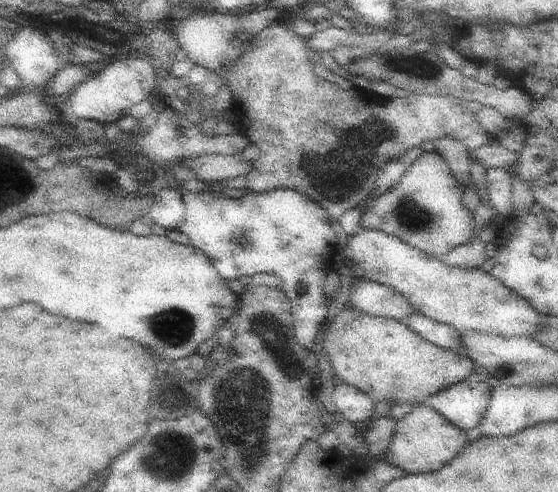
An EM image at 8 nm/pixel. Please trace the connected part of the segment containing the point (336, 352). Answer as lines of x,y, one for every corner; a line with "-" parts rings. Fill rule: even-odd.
348,306
338,316
326,317
319,338
323,338
335,377
368,394
375,403
385,400
414,406
476,373
477,365
469,357
426,341
403,321
371,316

